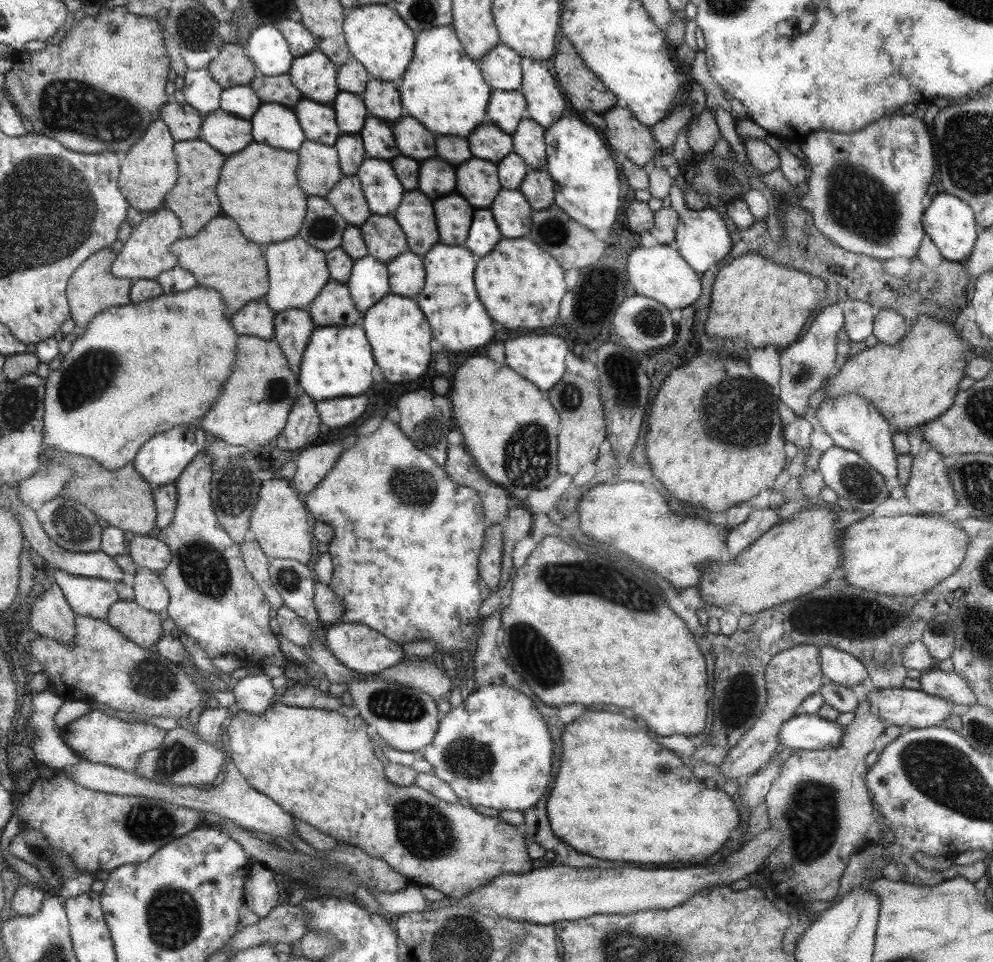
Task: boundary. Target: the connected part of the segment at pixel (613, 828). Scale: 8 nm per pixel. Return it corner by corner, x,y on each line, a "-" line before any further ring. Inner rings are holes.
583,712
581,716
577,716
573,722
569,722
563,730
561,730
561,756
559,756
559,770
557,776
553,780
553,788
549,792
547,798
547,820
551,826
552,833
561,838
565,844
569,844
573,850
589,854
589,856
597,856
597,858
607,858
607,860
625,860
625,862
639,862
639,864
667,864
667,862
675,862
675,866
679,866
679,862
683,864
697,864
699,860
703,862
707,856
712,856
713,852
717,852
723,846
728,838
730,830
738,825
739,817
736,806
733,806
731,800
725,792
717,790
717,788
707,788
701,786
699,778
693,778
693,772
689,772
681,759
675,754
671,754
669,750
663,750
659,744
655,744
645,730
637,728
633,724
633,720
623,718
621,714
609,714
609,712

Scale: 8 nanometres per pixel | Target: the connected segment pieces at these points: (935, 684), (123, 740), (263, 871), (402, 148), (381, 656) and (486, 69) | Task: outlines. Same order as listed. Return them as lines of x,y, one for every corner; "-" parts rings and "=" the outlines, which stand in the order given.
939,669
923,673
918,678
920,691
929,696
937,696
952,704
971,706
976,704
974,694
968,685
954,671
945,673
=
93,709
89,714
81,716
79,720
69,724
66,728
61,728
60,734
64,741
77,754
80,754
81,758
129,772
134,772
138,756
142,752
156,749
166,738
164,729
149,724
127,723
98,709
=
253,862
244,883
245,905
258,918
263,918
277,906
279,886
273,882
273,874
262,863
=
404,117
394,123
394,137
400,155
417,162
435,158
435,136
427,132
417,120
=
339,622
338,625
326,631
325,643
331,655
349,670
360,674
363,679
371,678
385,668
394,667
402,657
406,656
403,646
395,644
380,632
371,630
363,624
=
499,44
477,60
482,76
491,88
518,91
522,84
522,58
507,45

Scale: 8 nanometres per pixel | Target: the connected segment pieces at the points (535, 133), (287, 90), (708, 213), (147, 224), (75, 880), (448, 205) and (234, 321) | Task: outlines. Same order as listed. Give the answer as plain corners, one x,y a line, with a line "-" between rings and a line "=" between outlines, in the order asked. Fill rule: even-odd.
533,120
519,122
512,138
512,152
522,158
529,170
545,170
546,144
543,144
543,128
=
255,71
254,78
250,80
248,86
255,88
255,92
263,96
263,104
275,103
293,109
303,99
287,74
265,76
=
674,184
667,191
670,198
670,207
678,214
678,221
675,227
675,237
678,252
682,255
682,259
696,273
703,273
709,266
713,266
719,262
731,248
731,238
729,238
729,230
723,222
723,218
719,216
712,207
706,207
701,210
688,209
684,205
684,195
682,191
=
159,208
132,227
129,239
123,244
118,259
113,263
112,272
116,277
126,279
155,279
163,271
178,264
177,257
170,252
170,245
179,237
181,221
174,212
167,208
=
33,827
23,829
23,832
15,837
15,840
11,843
10,851
13,853
13,856
17,856
17,858
21,858
21,860
37,866
44,880
46,880
46,884
50,884
50,893
57,894
65,900
91,891
91,884
95,882
95,874
82,871
71,860
69,852
56,849
49,842
47,835
43,831
34,829
=
459,194
443,196
433,201
434,216
438,227
438,242
464,247
473,219
473,208
=
261,297
245,304
230,316
229,320
239,335
256,336
267,340
274,336
274,315
275,312

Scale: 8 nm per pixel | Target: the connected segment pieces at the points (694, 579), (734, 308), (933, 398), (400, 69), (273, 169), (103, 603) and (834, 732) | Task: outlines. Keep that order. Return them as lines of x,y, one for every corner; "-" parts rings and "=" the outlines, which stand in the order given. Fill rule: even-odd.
621,479
617,482
595,482
577,501
578,527
589,538
597,542
609,542
617,550
629,554
633,560
645,564
657,576
665,579
675,589
696,587
701,576
700,568
708,562
717,562
719,550
728,528
714,525
707,519
707,512
693,508
688,514
675,514
665,506
665,500
647,485
=
754,252
733,259
719,270
711,287
705,334
715,338
737,339
753,348
772,346
781,351
799,334
814,308
823,302
825,283
806,272
779,266
=
920,314
916,322
909,328
904,337
895,345
887,346
882,342
875,342
871,348
863,349
843,363
843,368
830,378
824,386
824,396
835,398
844,394
856,394
871,406
890,424
895,432
906,433
909,428
919,427
929,420
938,419
954,403
954,396
959,391
957,384
962,378
966,362
977,355
973,348
962,342
958,332
950,323
940,323
926,314
=
367,4
348,9
343,32
352,58
358,60
372,79
397,83
406,74
414,58
417,33
399,18
399,15
381,4
=
252,142
243,148
243,152
227,156
227,164
223,164
223,174
219,176
219,200
223,204
223,214
231,220
239,220
239,228
255,240
255,244
269,244
289,240
296,237
303,227
306,218
307,204
309,197
303,188
298,184
297,152
284,151
273,148
270,145
=
61,570
55,572
54,578
76,616
107,620
111,606
121,598
115,581
77,577
=
800,712
799,716
793,716
779,728
779,749
787,748
791,752
828,749
840,743
842,728
817,714
807,715

